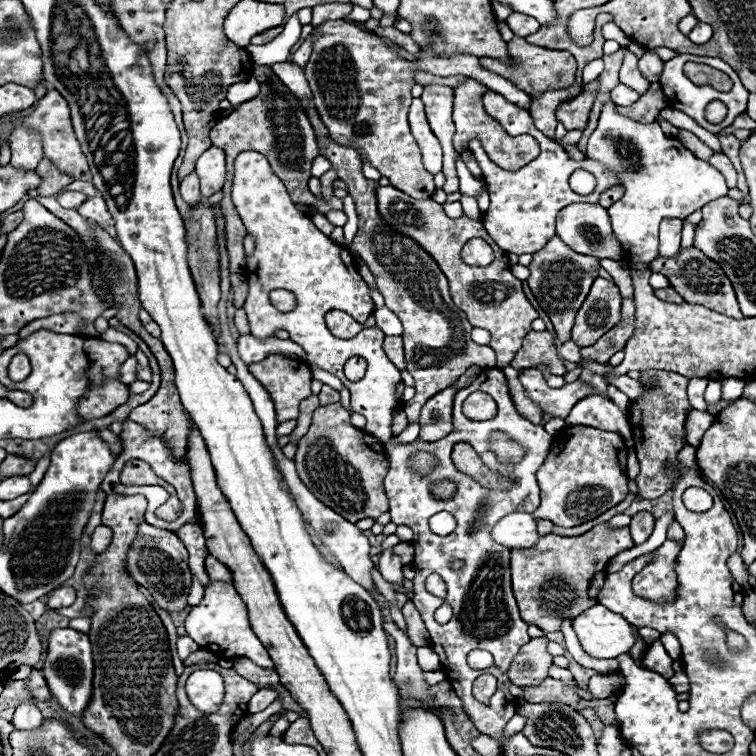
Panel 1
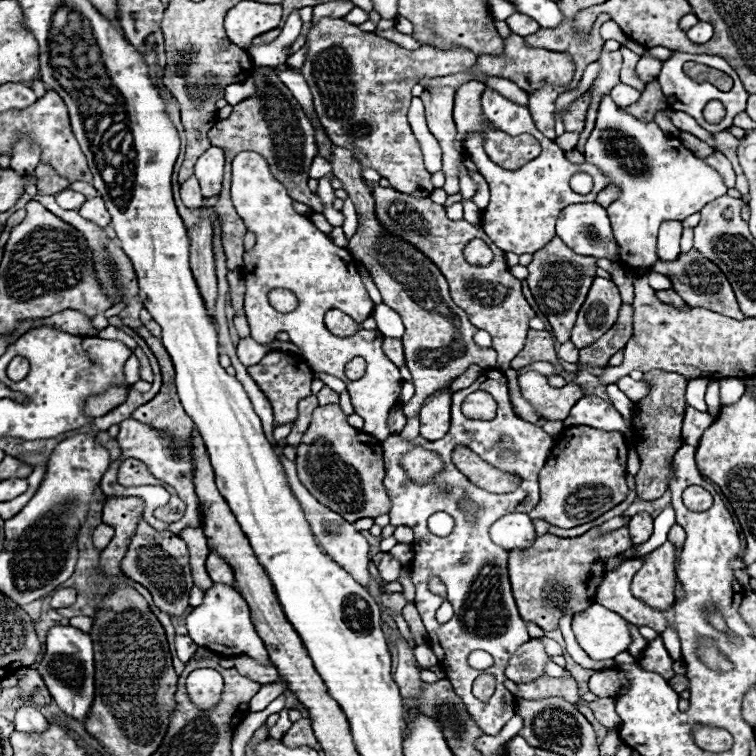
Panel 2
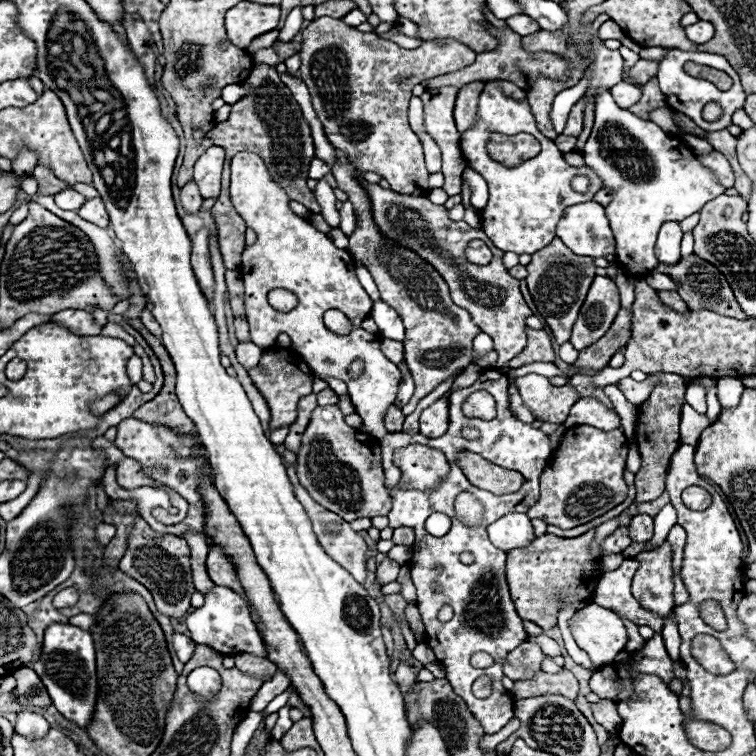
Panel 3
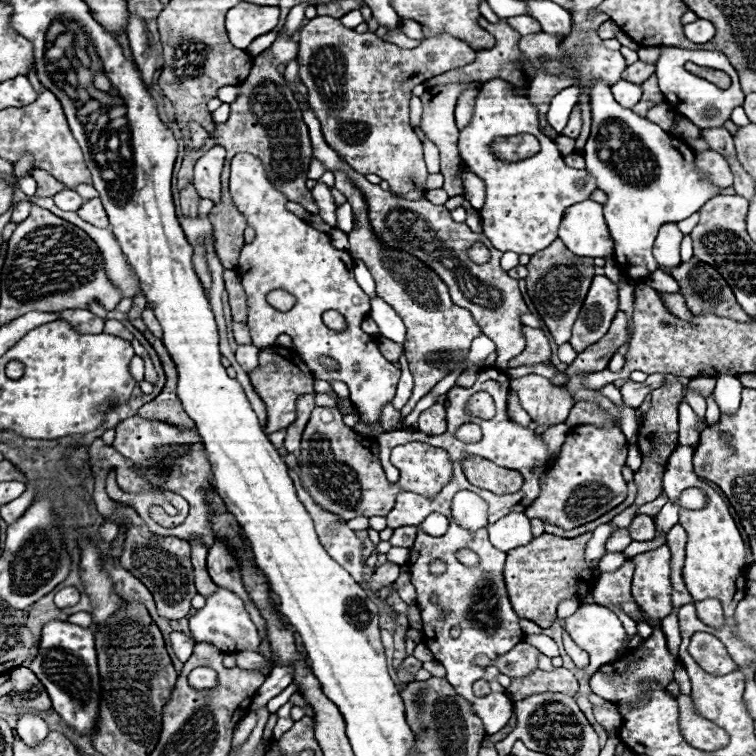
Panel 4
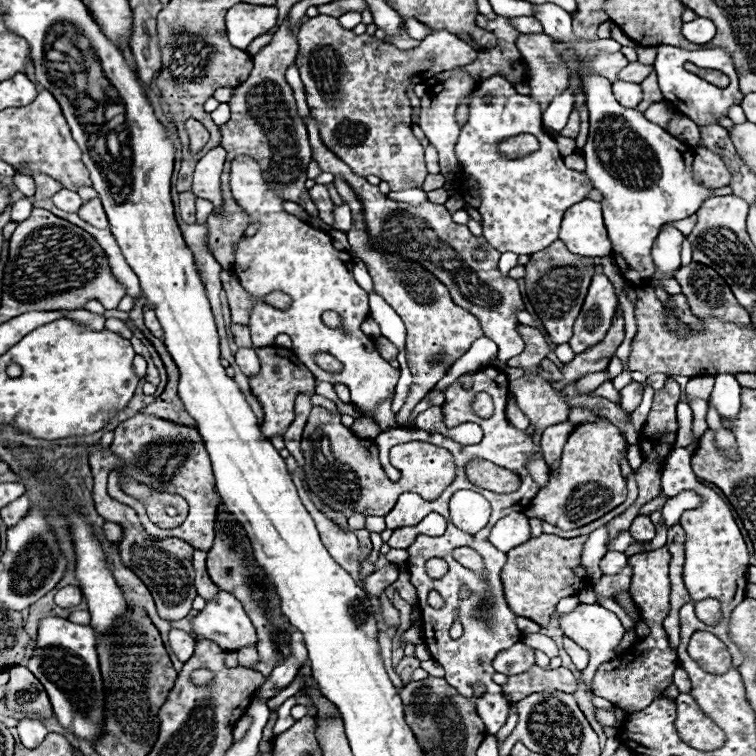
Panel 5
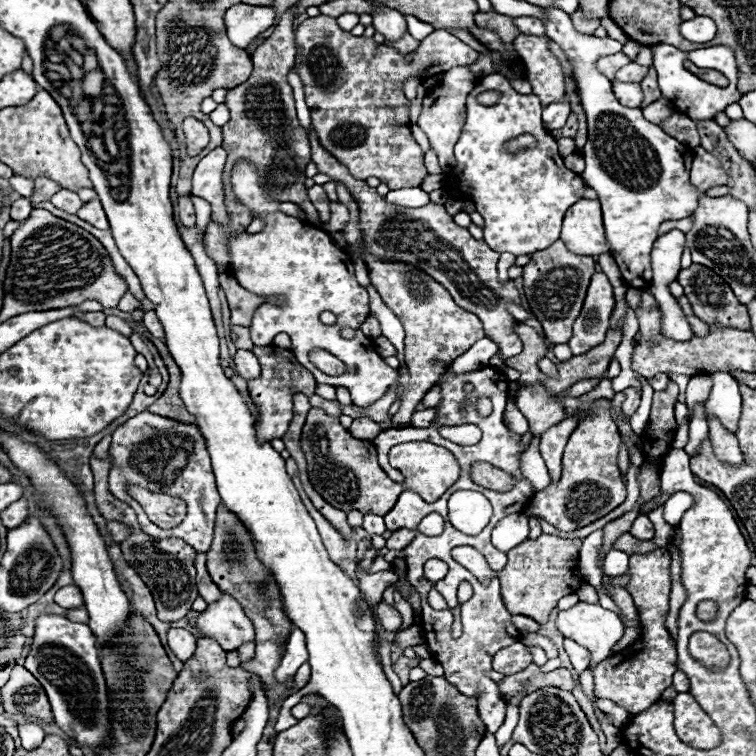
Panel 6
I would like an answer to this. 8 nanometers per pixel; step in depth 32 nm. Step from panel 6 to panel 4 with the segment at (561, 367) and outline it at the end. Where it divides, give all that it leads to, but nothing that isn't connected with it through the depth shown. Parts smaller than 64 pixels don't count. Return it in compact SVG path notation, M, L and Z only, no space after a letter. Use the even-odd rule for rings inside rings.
M620 310L616 314L608 334L600 342L592 344L584 352L580 352L572 364L568 364L568 368L564 372L566 380L570 380L572 376L578 376L578 374L590 374L590 372L600 372L604 368L608 368L610 358L626 342L626 336L628 336L628 332L626 332L626 316Z

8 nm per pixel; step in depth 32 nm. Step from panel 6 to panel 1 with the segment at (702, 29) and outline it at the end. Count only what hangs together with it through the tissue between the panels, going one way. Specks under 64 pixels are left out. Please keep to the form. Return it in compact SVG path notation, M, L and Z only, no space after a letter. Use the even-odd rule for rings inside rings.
M698 22L692 32L688 34L688 38L694 42L694 44L704 44L712 38L712 26L710 24L704 24L704 22Z

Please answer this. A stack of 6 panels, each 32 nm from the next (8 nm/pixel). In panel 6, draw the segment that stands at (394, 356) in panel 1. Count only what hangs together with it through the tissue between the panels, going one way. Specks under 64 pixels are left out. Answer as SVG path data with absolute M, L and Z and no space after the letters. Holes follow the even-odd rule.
M378 336L374 342L376 342L378 352L380 352L384 358L388 358L388 356L396 356L396 348L390 344L390 340L388 340L386 336Z

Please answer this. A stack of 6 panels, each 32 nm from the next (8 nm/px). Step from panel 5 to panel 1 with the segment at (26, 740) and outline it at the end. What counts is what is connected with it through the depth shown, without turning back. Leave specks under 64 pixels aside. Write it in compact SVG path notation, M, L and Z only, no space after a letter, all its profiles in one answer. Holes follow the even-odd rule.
M26 700L16 708L12 724L18 730L34 730L34 728L42 728L44 726L44 716L40 714L38 706L32 700Z

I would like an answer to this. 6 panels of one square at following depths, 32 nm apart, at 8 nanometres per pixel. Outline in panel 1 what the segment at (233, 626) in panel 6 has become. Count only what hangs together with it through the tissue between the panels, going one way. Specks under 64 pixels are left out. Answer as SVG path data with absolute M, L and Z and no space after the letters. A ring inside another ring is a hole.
M212 582L206 588L204 600L198 606L192 606L190 614L186 616L186 630L188 636L200 646L210 652L214 652L220 658L236 658L236 656L246 656L252 658L256 664L272 668L272 660L262 646L262 642L256 638L250 620L248 620L248 610L238 592L234 590L232 584L222 584L222 582Z

